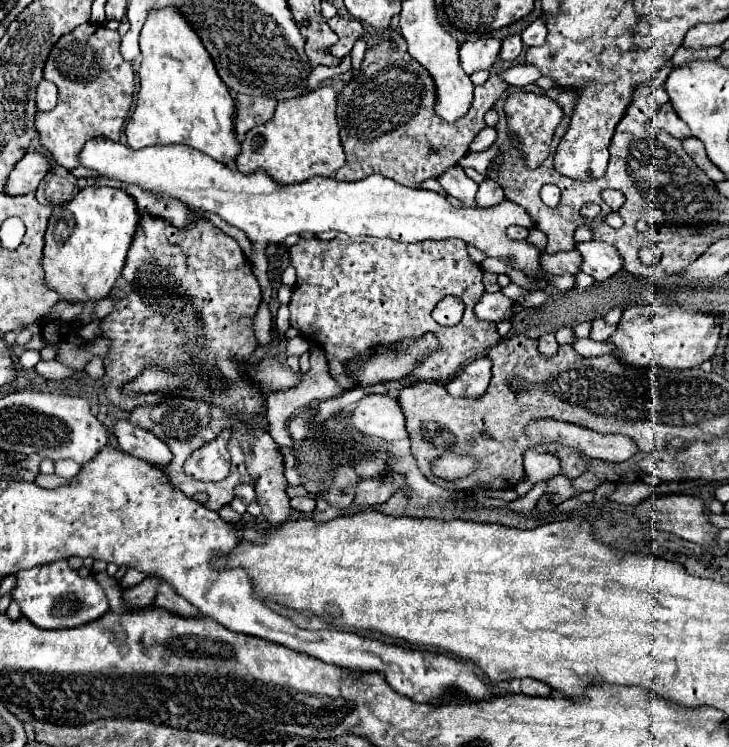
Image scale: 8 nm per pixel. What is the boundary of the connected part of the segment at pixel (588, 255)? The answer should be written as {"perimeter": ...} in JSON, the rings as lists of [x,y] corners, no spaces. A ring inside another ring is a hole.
{"perimeter":[[[586,241],[586,243],[580,243],[576,249],[584,257],[582,271],[592,275],[596,281],[604,281],[622,269],[620,253],[608,243]]]}

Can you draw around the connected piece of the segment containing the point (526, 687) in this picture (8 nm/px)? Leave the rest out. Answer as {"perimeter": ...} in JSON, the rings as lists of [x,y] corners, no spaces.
{"perimeter":[[[522,679],[520,681],[520,691],[524,693],[524,695],[550,695],[552,693],[552,689],[550,687],[546,687],[546,683],[544,681],[538,681],[538,679]]]}

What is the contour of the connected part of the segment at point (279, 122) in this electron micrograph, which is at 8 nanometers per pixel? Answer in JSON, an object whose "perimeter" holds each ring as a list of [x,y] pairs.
{"perimeter":[[[330,87],[314,89],[302,97],[280,101],[272,119],[246,133],[242,141],[242,153],[236,159],[236,169],[244,175],[258,169],[280,185],[294,185],[316,175],[334,177],[346,161],[336,121],[336,93]]]}

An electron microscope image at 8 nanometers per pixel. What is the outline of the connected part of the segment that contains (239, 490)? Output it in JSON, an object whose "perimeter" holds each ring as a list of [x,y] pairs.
{"perimeter":[[[242,483],[242,485],[234,487],[234,493],[236,493],[236,497],[238,497],[240,501],[244,501],[244,503],[256,501],[256,491],[254,491],[254,487],[248,485],[248,483]]]}

